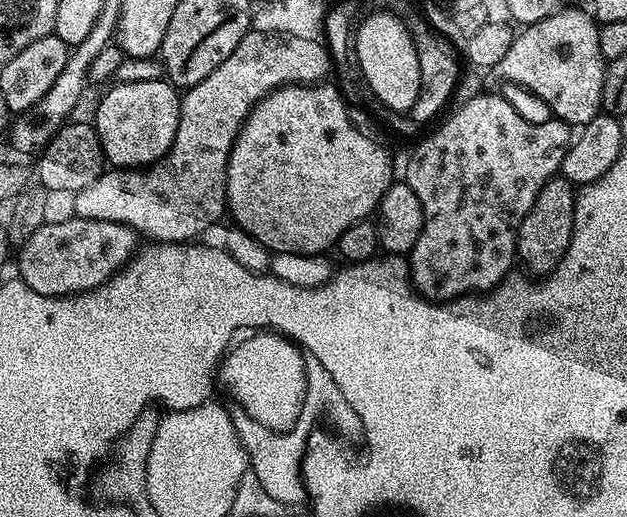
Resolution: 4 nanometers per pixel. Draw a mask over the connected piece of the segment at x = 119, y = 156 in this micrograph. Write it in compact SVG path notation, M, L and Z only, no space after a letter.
M159 78L148 82L114 82L106 90L92 117L105 163L114 168L145 168L161 160L176 138L176 126L180 126L179 89L169 80Z

